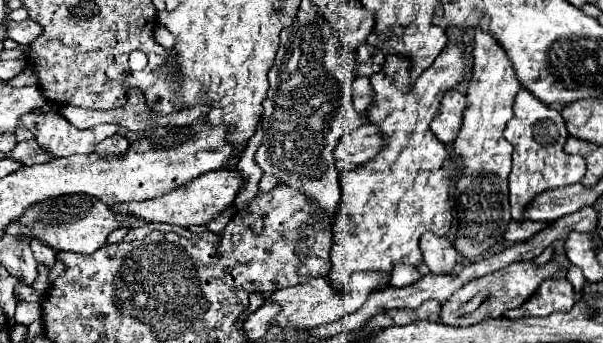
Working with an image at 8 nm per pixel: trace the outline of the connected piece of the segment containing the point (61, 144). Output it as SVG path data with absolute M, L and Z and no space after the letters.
M27 113L21 117L23 125L33 133L39 147L53 157L67 157L73 153L93 153L95 145L115 135L117 125L97 125L95 129L75 129L67 125L61 113Z

